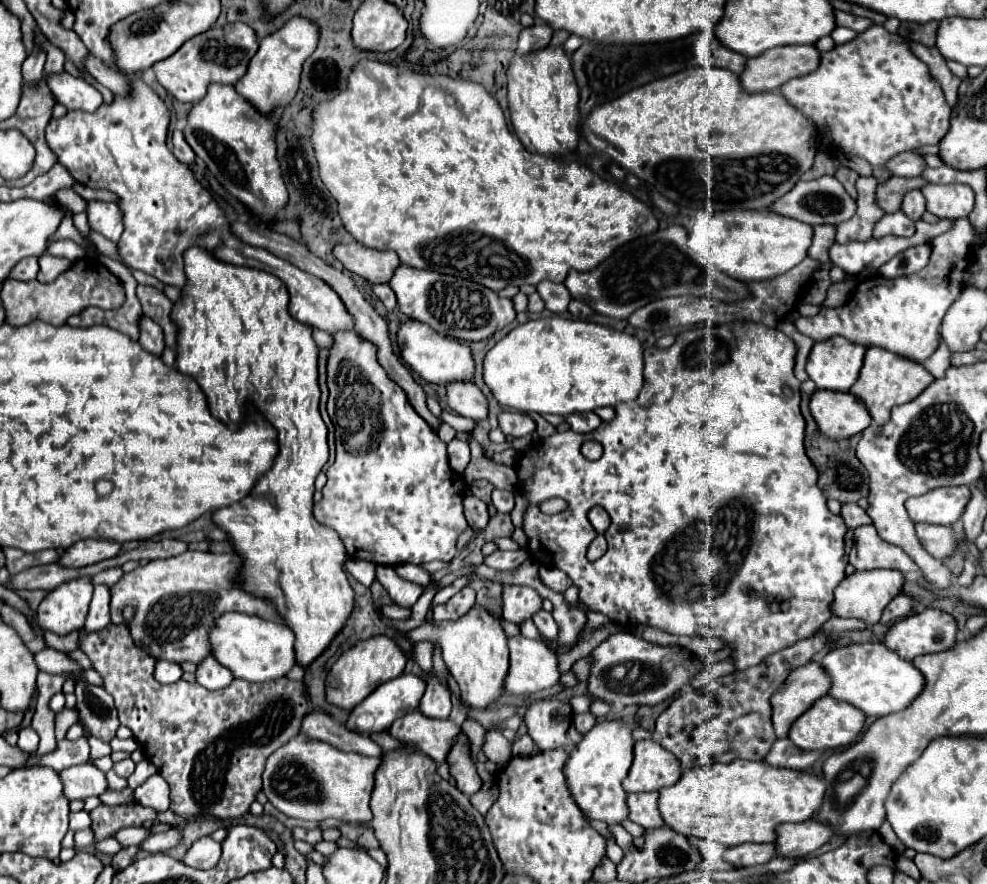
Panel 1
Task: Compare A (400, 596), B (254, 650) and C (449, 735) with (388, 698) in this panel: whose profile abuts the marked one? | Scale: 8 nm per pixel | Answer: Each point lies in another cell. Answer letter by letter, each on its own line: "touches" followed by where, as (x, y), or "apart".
A: apart
B: apart
C: touches (400, 716)

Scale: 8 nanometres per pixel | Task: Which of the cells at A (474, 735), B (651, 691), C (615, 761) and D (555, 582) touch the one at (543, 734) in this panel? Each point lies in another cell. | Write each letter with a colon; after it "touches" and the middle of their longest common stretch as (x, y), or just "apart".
A: apart
B: apart
C: touches (576, 744)
D: apart

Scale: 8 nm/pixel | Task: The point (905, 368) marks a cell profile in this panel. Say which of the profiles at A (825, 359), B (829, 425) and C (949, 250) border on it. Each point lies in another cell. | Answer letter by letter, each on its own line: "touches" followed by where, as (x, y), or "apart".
A: touches (859, 371)
B: touches (864, 404)
C: touches (895, 354)

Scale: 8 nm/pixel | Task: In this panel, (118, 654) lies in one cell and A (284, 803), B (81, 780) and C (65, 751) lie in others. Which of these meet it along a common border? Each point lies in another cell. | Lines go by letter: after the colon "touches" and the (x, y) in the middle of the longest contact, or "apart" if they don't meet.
A: touches (270, 754)
B: apart
C: apart

